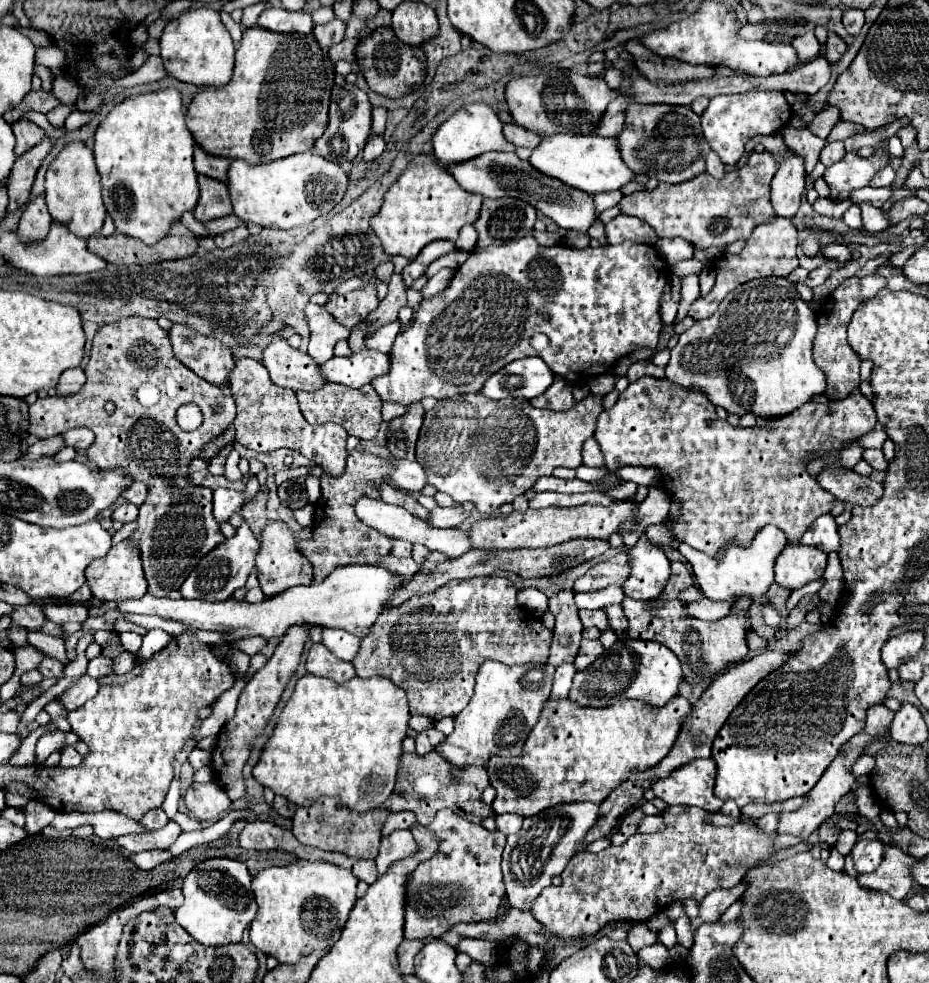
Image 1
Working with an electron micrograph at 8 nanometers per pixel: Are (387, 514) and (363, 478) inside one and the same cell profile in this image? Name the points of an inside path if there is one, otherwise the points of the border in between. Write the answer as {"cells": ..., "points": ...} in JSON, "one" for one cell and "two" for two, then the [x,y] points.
{"cells":"two","points":[[378,498],[362,496],[355,505],[355,513],[365,525],[395,540]]}

